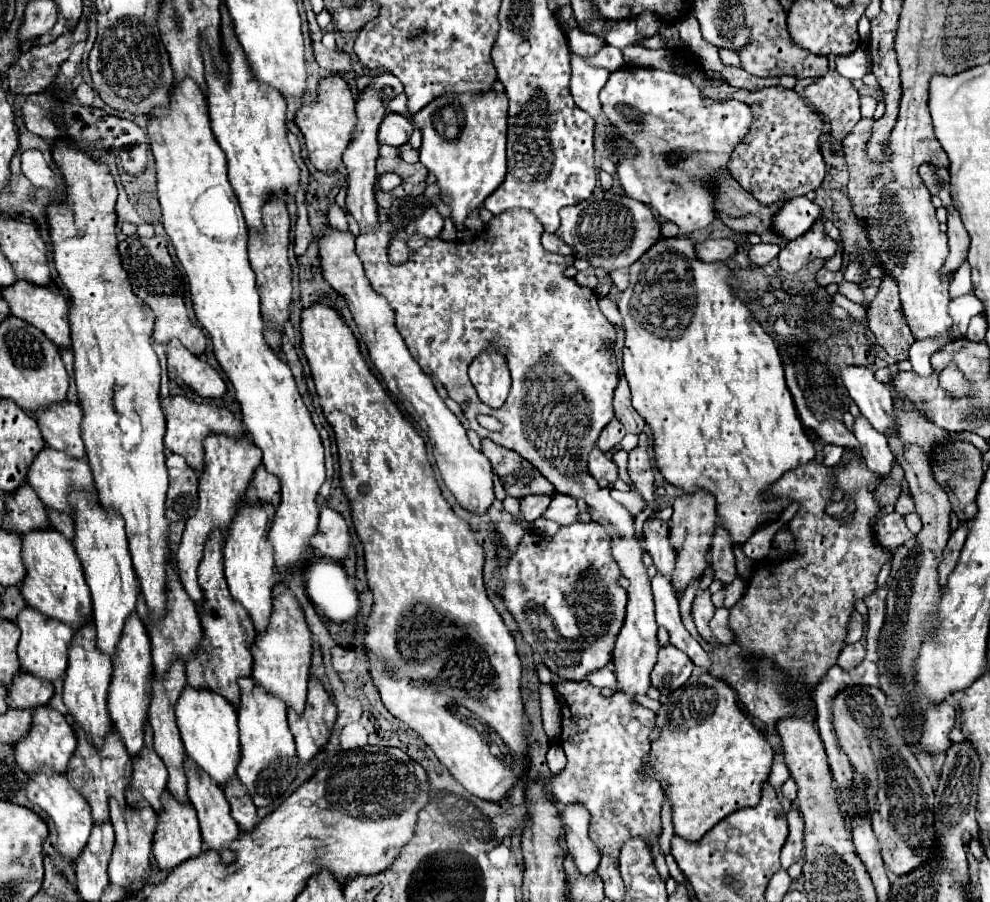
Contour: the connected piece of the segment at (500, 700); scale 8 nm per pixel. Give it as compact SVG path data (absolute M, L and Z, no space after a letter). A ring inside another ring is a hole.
M313 304L313 306L305 308L303 314L301 314L301 338L303 338L301 348L303 348L305 356L307 356L309 366L311 366L311 376L313 376L317 394L319 394L319 404L323 408L323 414L325 414L327 422L331 424L333 432L335 432L337 450L339 450L339 466L341 466L341 490L347 494L347 498L351 502L353 526L355 526L355 532L357 532L359 540L363 542L363 550L365 550L367 584L369 584L369 590L373 592L373 608L371 608L371 614L367 618L367 632L365 632L365 638L363 638L367 658L369 658L369 674L371 674L371 680L373 680L373 684L377 686L377 690L381 694L381 700L383 700L385 708L395 718L405 722L411 730L415 730L423 738L423 742L435 752L435 756L443 762L443 766L447 766L447 770L453 774L455 780L459 780L477 798L499 800L499 798L505 798L511 792L517 778L529 766L529 762L525 758L525 752L527 752L525 724L527 724L527 720L523 716L523 702L521 702L521 692L519 692L521 660L519 660L517 650L515 650L515 640L509 634L507 626L503 624L499 612L495 610L495 606L487 598L485 584L483 584L483 562L485 562L483 548L475 542L469 524L465 520L461 520L451 510L447 500L443 498L443 494L441 494L441 490L437 486L433 468L431 468L431 464L427 460L423 438L417 434L413 424L401 414L401 410L397 408L393 398L383 390L381 382L373 376L373 372L369 370L365 358L359 352L357 338L353 336L351 330L345 330L345 326L347 324L339 316L339 312L333 310L331 306L325 306L325 304ZM437 706L445 706L451 712L457 710L457 706L461 706L461 708L469 710L471 714L437 714Z

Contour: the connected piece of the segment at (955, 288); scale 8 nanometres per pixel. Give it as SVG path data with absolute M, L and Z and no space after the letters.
M963 262L963 266L955 272L955 276L951 280L949 296L951 298L957 298L957 296L963 296L963 294L969 294L971 290L973 290L973 284L971 284L971 268L967 266L967 262Z

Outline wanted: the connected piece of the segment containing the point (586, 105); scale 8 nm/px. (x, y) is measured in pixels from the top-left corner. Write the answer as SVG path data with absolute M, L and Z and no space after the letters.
M571 54L571 68L573 68L569 84L571 96L581 110L595 118L597 114L601 114L599 90L605 86L609 72L587 66L587 62L577 54Z

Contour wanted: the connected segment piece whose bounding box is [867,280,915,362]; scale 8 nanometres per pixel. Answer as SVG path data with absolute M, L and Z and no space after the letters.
M895 280L881 282L867 316L869 316L869 330L875 334L877 344L893 360L897 362L905 360L909 356L909 348L915 342L915 338L911 334L911 328L907 328Z

